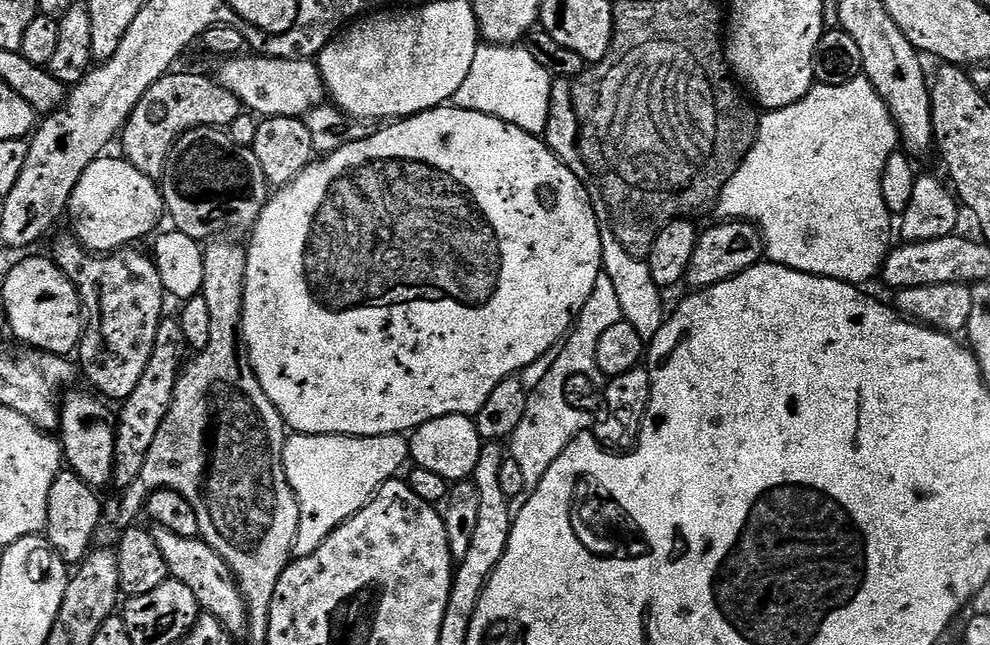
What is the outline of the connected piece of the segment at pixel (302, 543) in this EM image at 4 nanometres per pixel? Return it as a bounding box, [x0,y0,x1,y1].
[284,434,410,557]

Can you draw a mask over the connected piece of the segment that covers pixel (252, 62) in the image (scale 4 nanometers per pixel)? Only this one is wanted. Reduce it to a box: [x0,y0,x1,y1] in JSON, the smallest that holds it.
[216,54,326,117]

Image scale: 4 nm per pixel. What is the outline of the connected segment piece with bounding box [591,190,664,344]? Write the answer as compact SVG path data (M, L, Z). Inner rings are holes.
M598 190L593 191L591 198L592 209L599 222L599 234L602 238L603 273L610 278L614 290L617 291L618 306L622 309L623 319L630 326L633 326L634 330L638 331L638 336L646 344L651 343L664 321L662 300L660 298L662 296L661 289L654 282L647 261L634 259L632 255L626 253L621 243L614 238L613 228L609 224L609 214L604 205L602 194Z

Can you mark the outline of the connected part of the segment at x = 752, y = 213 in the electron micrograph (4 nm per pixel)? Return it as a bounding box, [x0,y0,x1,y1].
[714,78,898,286]

